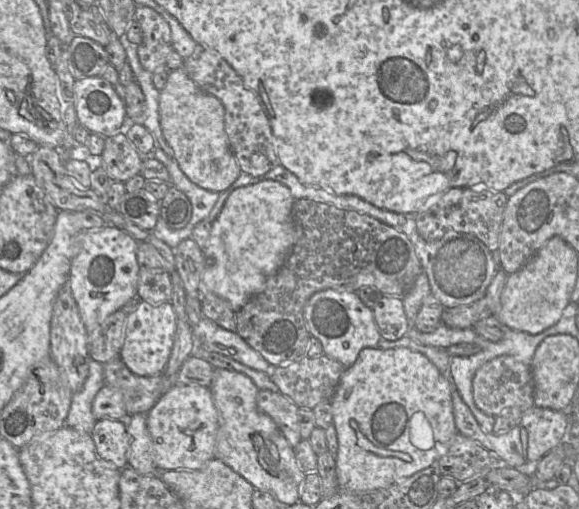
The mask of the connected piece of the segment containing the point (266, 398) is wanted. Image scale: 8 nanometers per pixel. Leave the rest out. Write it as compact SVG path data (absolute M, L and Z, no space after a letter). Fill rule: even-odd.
M259 390L257 405L274 420L292 447L302 440L298 420L299 407L288 397L281 392Z

